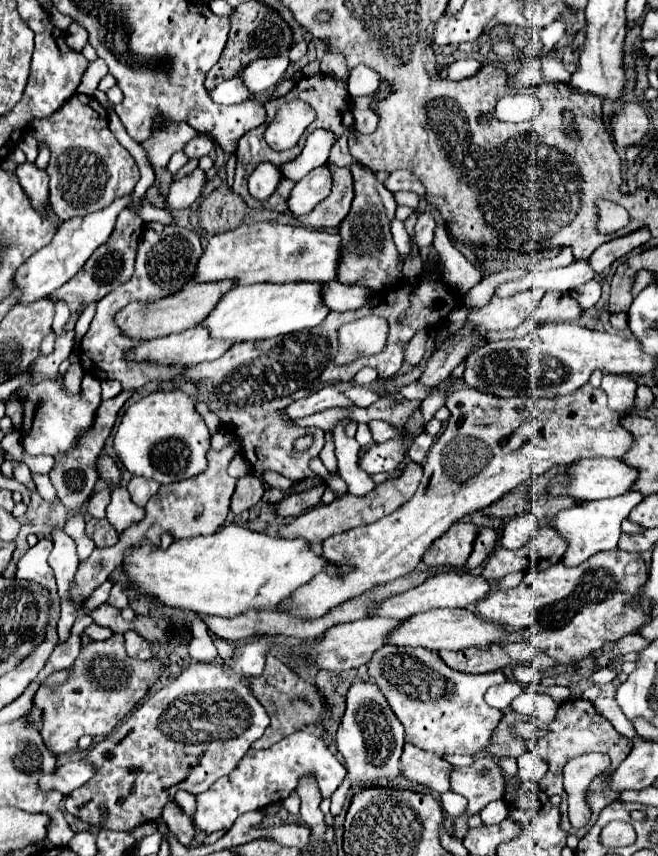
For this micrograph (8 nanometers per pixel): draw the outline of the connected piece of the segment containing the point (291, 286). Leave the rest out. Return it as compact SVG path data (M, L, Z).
M255 283L233 289L219 301L215 311L203 321L213 337L239 341L259 341L271 339L285 333L295 333L303 329L313 329L325 321L329 307L323 301L325 283Z

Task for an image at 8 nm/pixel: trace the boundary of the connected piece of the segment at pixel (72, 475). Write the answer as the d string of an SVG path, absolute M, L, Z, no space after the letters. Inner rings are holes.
M125 389L121 391L117 397L113 399L107 399L107 401L101 401L99 409L97 409L97 415L95 415L95 425L89 427L85 433L81 433L79 437L79 445L75 445L69 453L58 454L55 456L55 467L51 469L51 483L53 487L57 489L57 495L61 499L61 503L67 507L67 523L65 523L65 533L69 537L73 537L73 541L77 543L77 555L79 555L79 561L83 563L95 549L95 543L91 539L85 537L83 529L85 529L85 517L83 517L83 507L87 503L87 499L91 497L93 489L95 489L95 483L97 483L97 477L95 477L95 457L99 455L99 451L103 449L105 445L105 439L109 437L111 433L111 427L115 423L115 417L119 413L119 409L125 405L125 401L133 395L133 389Z

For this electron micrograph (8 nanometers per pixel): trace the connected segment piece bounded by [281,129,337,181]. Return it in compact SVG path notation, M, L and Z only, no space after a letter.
M315 129L315 131L307 137L303 151L301 151L295 159L291 159L291 161L287 161L287 163L281 165L283 177L287 177L287 179L291 179L291 181L299 181L299 179L303 179L311 169L327 163L329 151L331 151L335 139L337 139L337 135L335 135L333 131Z

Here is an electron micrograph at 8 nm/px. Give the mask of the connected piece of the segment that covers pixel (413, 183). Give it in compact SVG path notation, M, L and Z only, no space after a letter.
M395 171L395 173L391 173L389 177L387 177L387 181L385 181L385 187L389 189L389 191L415 191L417 195L425 195L425 189L423 189L423 185L421 185L421 181L415 177L415 175L411 175L411 173L403 173L403 171Z

